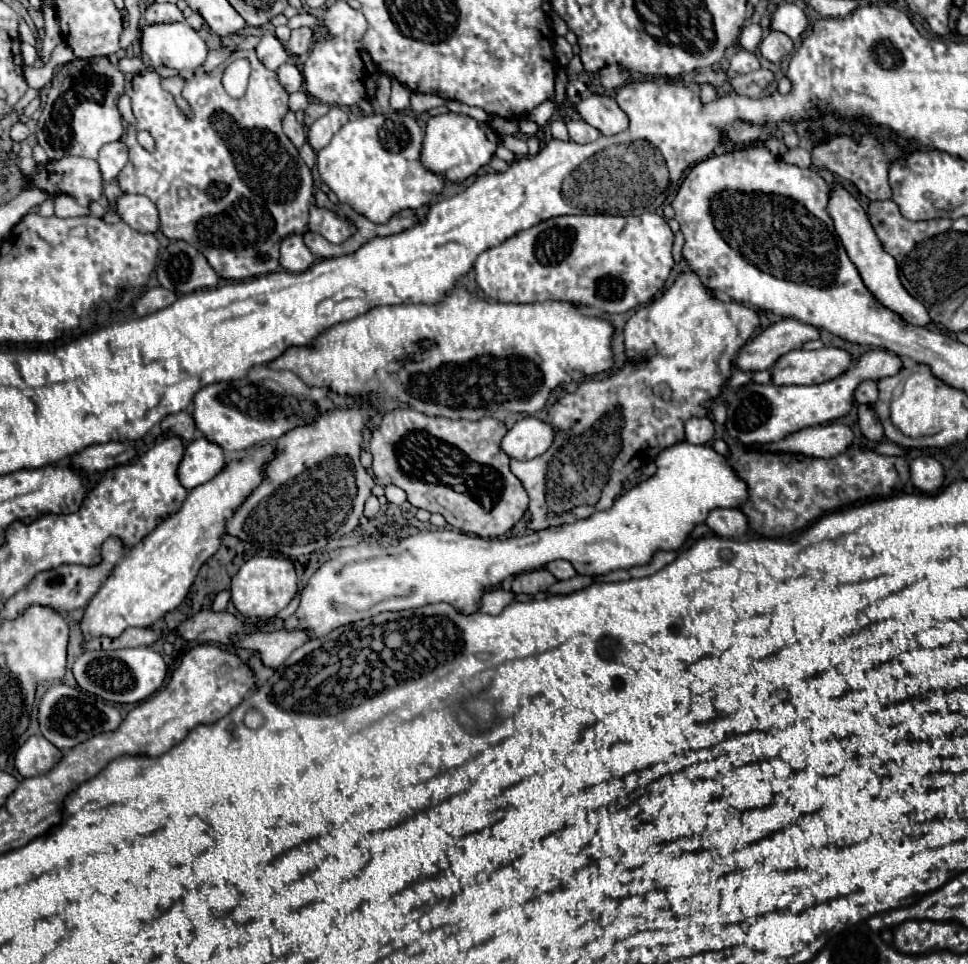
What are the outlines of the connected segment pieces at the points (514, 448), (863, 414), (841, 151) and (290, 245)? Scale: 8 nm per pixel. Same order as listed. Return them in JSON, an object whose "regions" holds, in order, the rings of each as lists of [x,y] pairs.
{"regions":[[[[525,417],[507,431],[507,435],[501,439],[501,449],[511,459],[525,461],[543,455],[551,443],[553,429],[535,417]]],[[[859,405],[859,429],[869,441],[881,441],[883,439],[881,421],[869,405]]],[[[865,135],[859,143],[855,143],[851,137],[831,137],[827,143],[819,143],[813,149],[813,165],[815,167],[825,167],[831,173],[855,183],[855,187],[869,197],[871,201],[879,199],[889,199],[891,197],[891,187],[887,181],[887,173],[891,163],[899,159],[899,151],[893,143],[879,143],[873,135]]],[[[289,235],[281,241],[279,263],[283,269],[287,269],[291,273],[301,273],[301,271],[307,271],[313,265],[313,261],[315,261],[315,257],[303,243],[301,235]]]]}

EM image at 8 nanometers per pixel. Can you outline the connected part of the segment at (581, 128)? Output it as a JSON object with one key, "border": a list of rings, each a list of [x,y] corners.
{"border":[[[583,119],[569,121],[567,129],[569,129],[569,139],[575,141],[575,143],[591,143],[591,141],[595,141],[601,135],[595,127],[585,123]]]}

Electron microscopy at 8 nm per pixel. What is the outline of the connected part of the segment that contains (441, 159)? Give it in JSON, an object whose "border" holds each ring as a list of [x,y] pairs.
{"border":[[[457,113],[437,115],[427,121],[421,163],[423,167],[427,167],[427,171],[441,175],[447,183],[461,183],[489,163],[497,149],[497,143],[499,143],[497,133],[493,133],[485,123],[479,123],[473,117]]]}

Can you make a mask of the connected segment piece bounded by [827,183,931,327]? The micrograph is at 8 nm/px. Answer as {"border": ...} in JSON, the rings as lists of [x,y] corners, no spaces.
{"border":[[[835,183],[833,189],[831,189],[831,197],[829,197],[829,207],[827,207],[827,209],[829,209],[829,215],[831,215],[833,221],[835,221],[835,231],[837,231],[837,235],[841,237],[843,247],[845,247],[849,259],[851,259],[853,265],[857,267],[857,271],[859,271],[865,287],[873,293],[873,297],[875,297],[881,305],[885,305],[887,309],[891,309],[891,311],[895,311],[897,315],[901,315],[909,325],[927,327],[927,325],[931,323],[927,309],[923,307],[923,303],[919,303],[917,299],[913,299],[913,297],[905,291],[905,287],[901,285],[895,259],[893,259],[887,251],[883,251],[883,245],[881,245],[881,241],[877,239],[877,235],[875,235],[875,231],[873,231],[873,227],[871,227],[871,223],[869,223],[867,213],[865,213],[863,207],[857,203],[857,199],[855,199],[851,193],[847,193],[839,183]]]}

